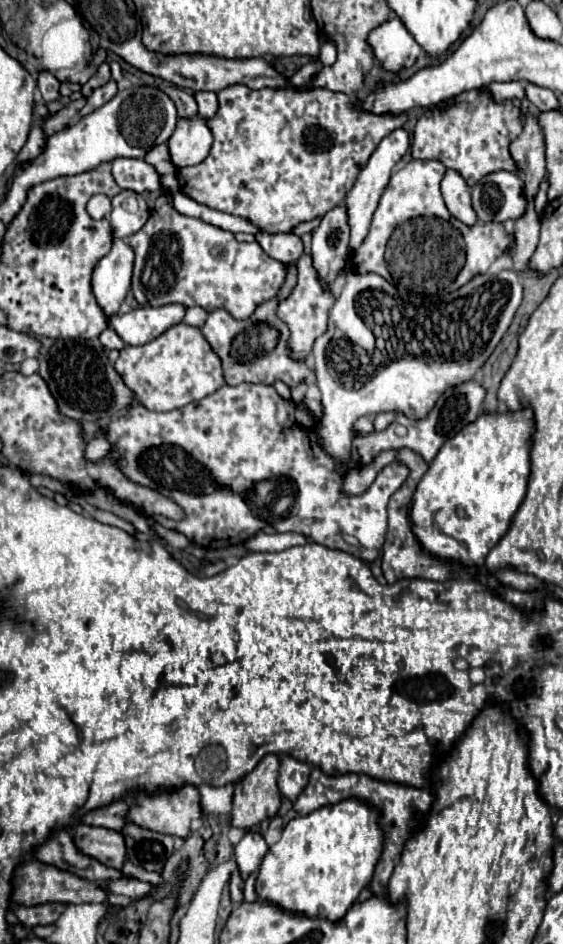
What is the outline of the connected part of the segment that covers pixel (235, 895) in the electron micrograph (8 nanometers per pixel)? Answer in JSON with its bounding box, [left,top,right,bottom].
[230,871,244,905]

